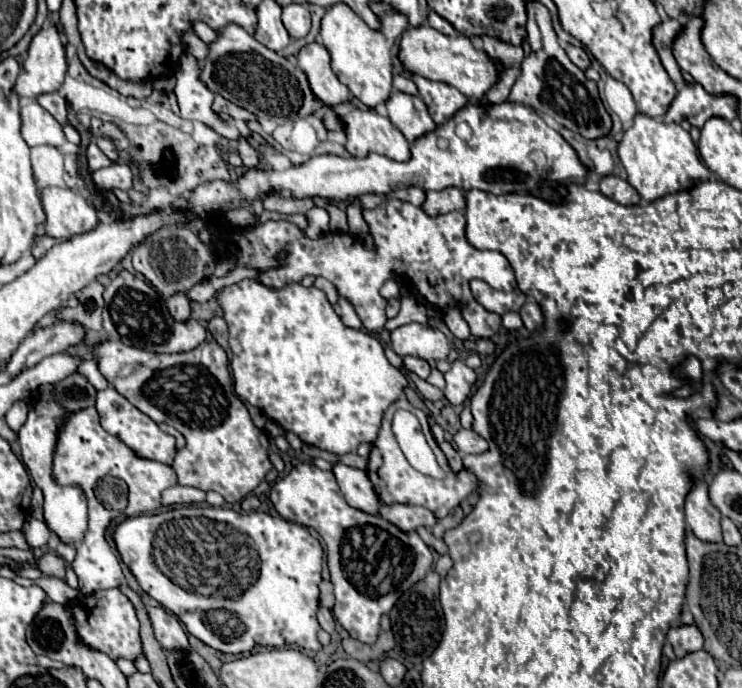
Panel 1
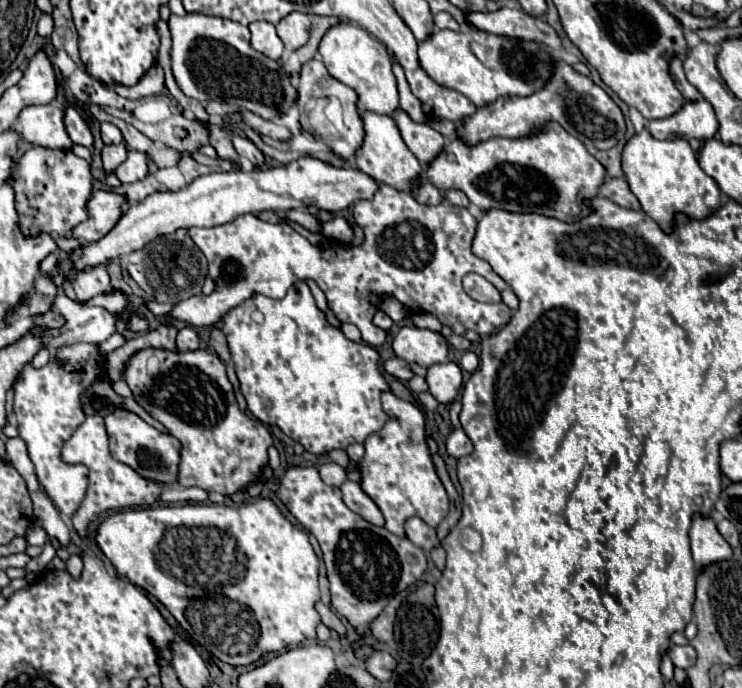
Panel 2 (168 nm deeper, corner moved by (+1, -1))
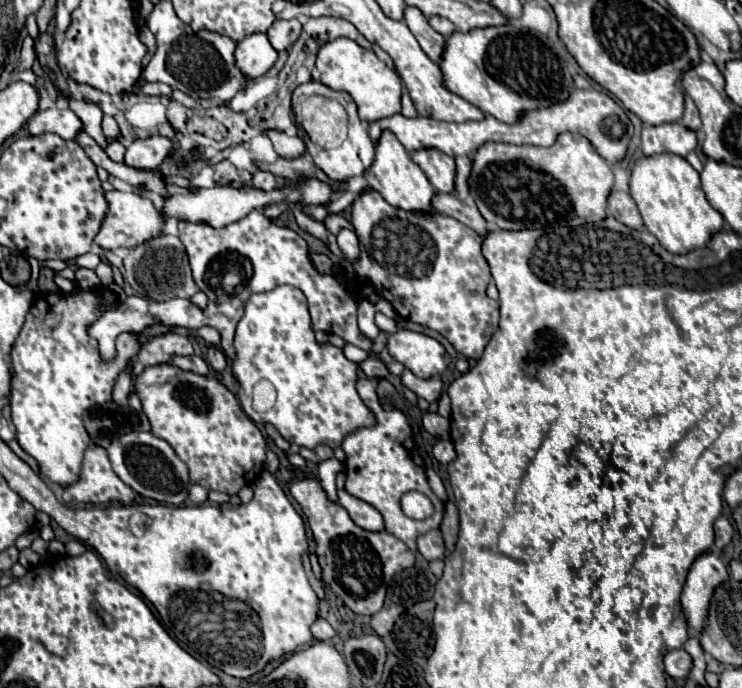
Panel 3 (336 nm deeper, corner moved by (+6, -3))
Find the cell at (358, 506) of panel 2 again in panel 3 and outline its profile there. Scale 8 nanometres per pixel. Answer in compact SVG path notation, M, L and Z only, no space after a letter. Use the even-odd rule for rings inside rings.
M338 490L338 504L348 510L350 518L352 518L362 530L368 530L368 532L382 532L382 530L384 530L382 514L380 514L374 506L370 506L370 504L366 504L366 502L354 498L352 494L348 494L346 490Z

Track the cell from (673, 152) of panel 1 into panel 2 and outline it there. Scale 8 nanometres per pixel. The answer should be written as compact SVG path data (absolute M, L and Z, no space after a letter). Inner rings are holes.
M643 128L625 144L621 166L631 192L641 202L641 208L657 220L665 232L673 230L673 216L677 212L685 212L691 218L705 218L721 204L721 190L717 182L701 170L697 156L685 138L661 142L653 138L647 128Z

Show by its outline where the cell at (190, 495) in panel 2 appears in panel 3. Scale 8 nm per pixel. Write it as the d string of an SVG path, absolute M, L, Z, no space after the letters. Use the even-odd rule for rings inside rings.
M192 484L190 486L190 502L204 504L206 500L208 500L208 490L202 484Z

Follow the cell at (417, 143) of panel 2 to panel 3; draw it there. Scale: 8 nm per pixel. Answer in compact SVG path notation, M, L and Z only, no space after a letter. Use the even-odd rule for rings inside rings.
M430 148L428 152L412 152L412 160L422 168L422 172L428 176L428 180L438 192L446 192L446 194L456 192L454 158L444 156L442 152Z

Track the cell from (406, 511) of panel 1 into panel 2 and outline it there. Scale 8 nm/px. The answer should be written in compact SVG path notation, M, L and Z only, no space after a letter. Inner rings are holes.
M413 516L413 518L409 518L405 522L405 536L413 544L421 546L425 552L429 552L433 546L439 544L439 540L435 536L435 530L429 524L425 524L421 518L417 518L417 516Z

